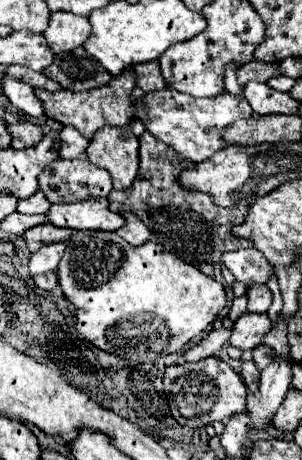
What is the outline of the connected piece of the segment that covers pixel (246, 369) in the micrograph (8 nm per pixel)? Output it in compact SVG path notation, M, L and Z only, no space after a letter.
M244 361L244 363L240 365L240 369L238 369L238 375L242 377L242 381L244 381L244 385L248 387L248 391L256 389L260 371L258 371L258 367L254 365L254 361Z

